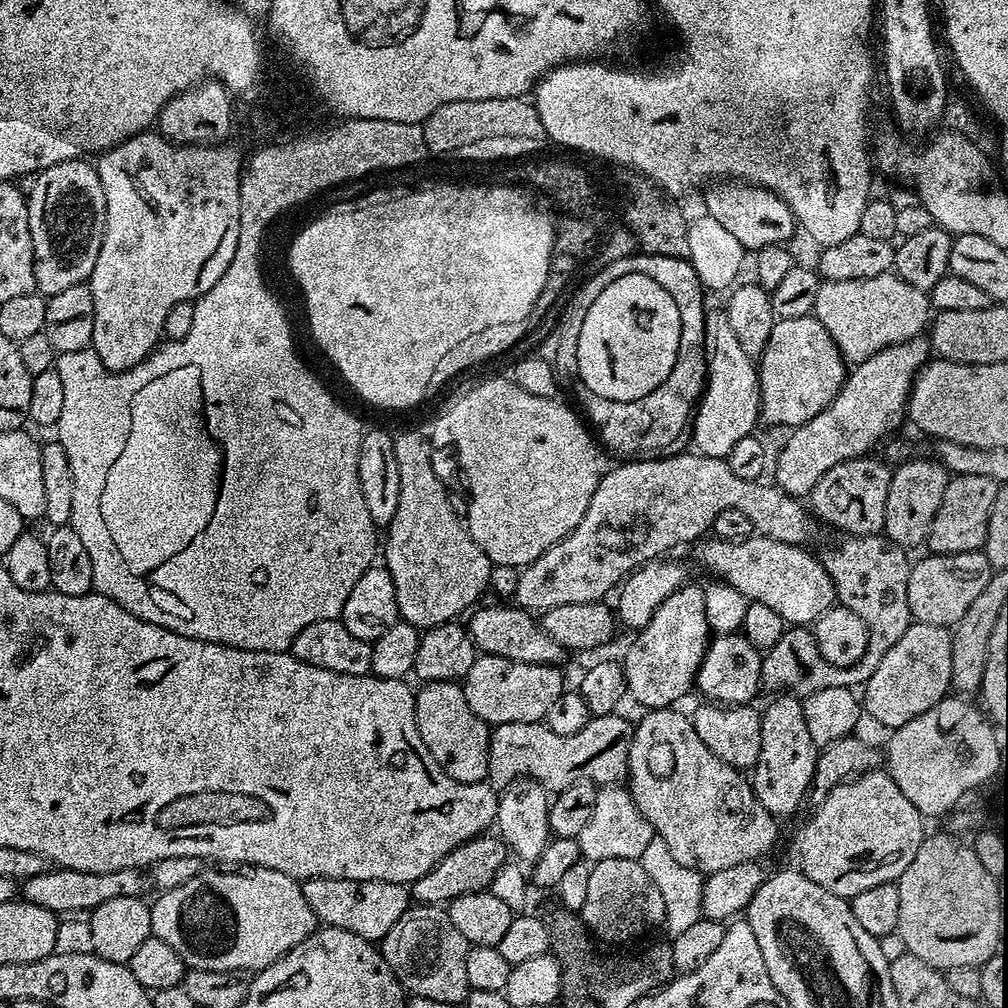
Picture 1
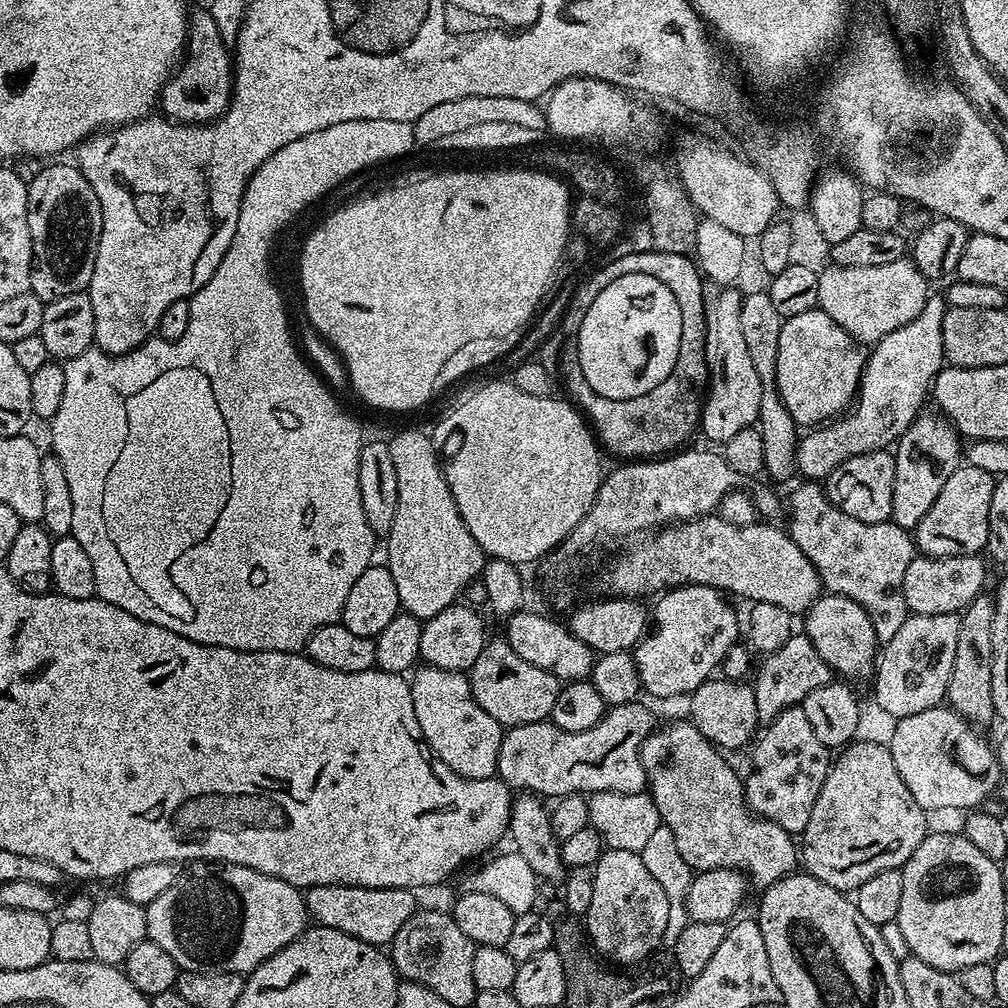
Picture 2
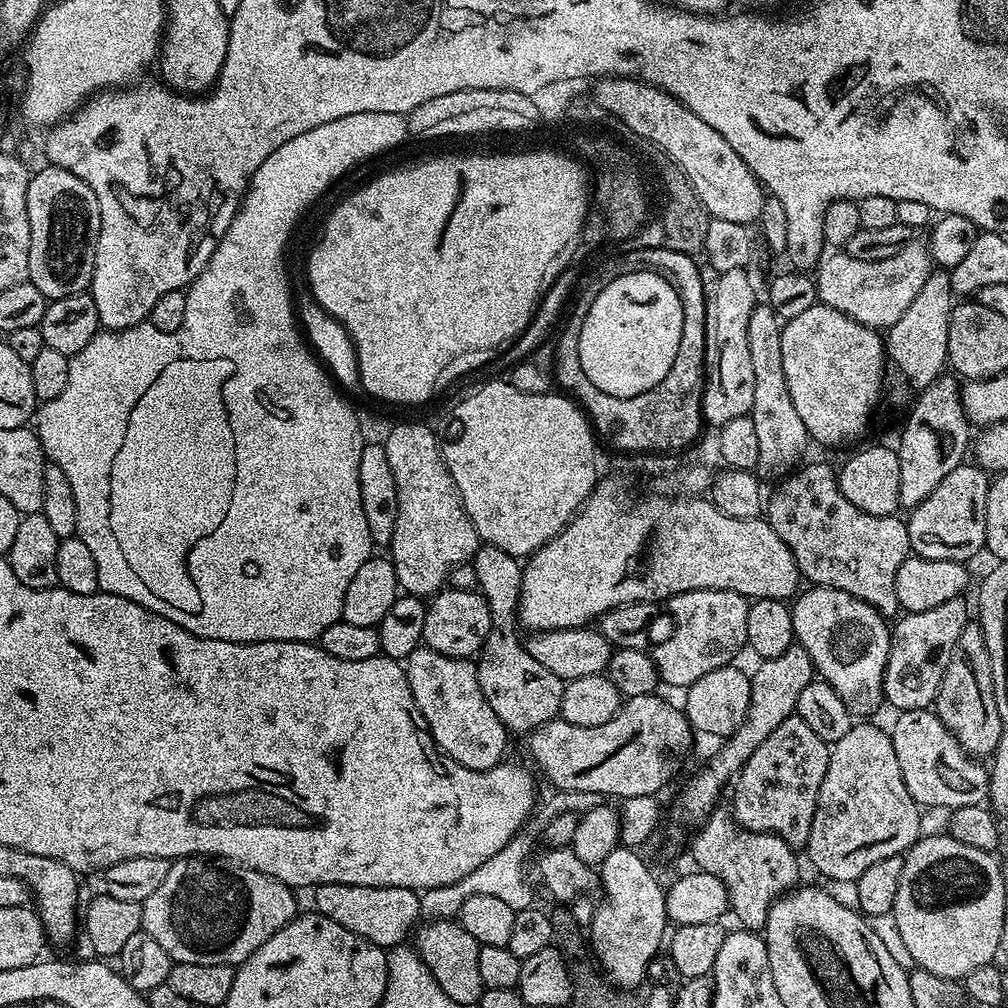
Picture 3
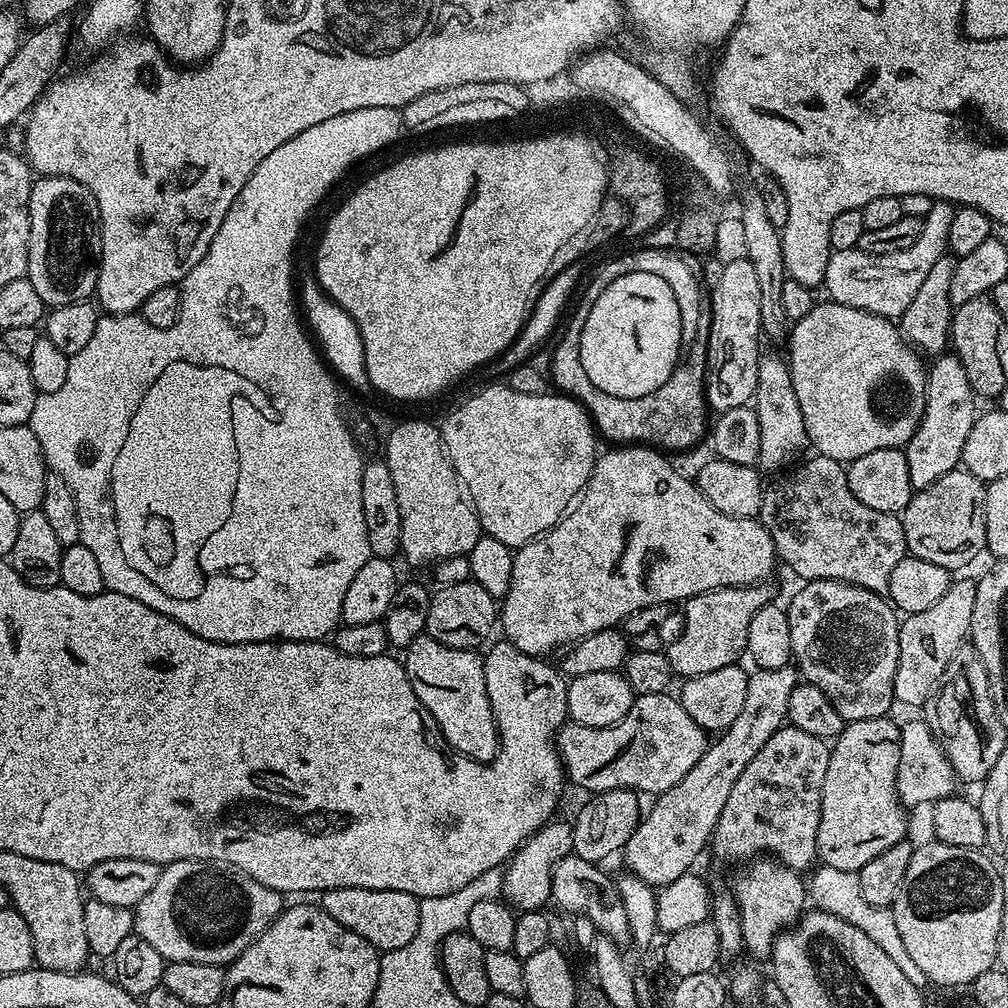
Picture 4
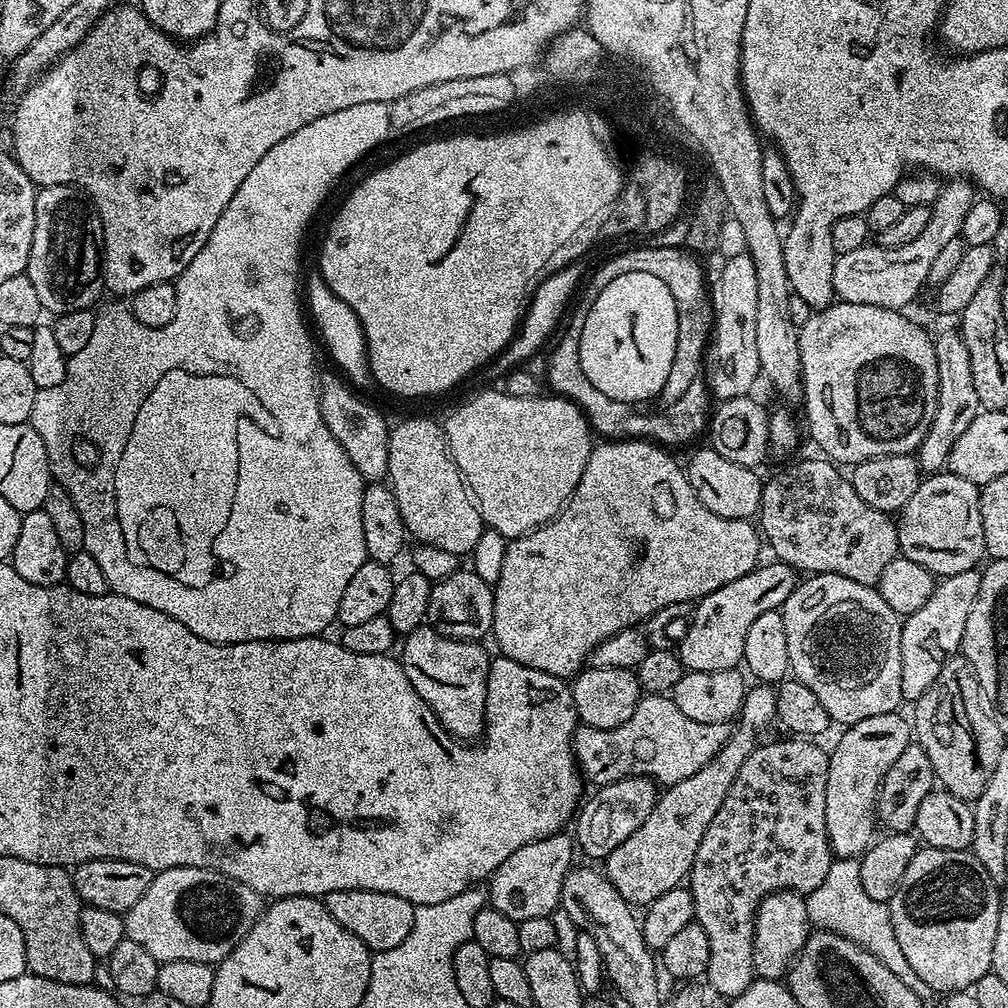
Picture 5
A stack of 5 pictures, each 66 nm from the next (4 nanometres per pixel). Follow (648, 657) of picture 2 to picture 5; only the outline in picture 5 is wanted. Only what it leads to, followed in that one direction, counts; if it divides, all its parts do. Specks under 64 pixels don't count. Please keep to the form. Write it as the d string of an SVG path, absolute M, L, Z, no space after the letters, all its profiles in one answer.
M761 563L750 574L734 582L726 582L726 586L695 601L692 621L684 637L678 640L678 655L687 671L709 672L736 668L744 654L746 630L750 630L761 614L783 609L786 598L790 598L796 588L798 573L788 564L771 563Z

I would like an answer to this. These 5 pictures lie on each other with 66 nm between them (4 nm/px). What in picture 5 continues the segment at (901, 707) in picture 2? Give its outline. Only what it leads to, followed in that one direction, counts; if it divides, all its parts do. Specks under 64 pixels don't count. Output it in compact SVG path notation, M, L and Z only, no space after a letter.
M976 568L962 570L962 574L950 574L937 583L926 606L914 610L914 614L903 617L902 634L902 694L905 701L915 702L934 686L942 666L951 656L961 651L962 634L966 630L966 618L978 598L980 572Z

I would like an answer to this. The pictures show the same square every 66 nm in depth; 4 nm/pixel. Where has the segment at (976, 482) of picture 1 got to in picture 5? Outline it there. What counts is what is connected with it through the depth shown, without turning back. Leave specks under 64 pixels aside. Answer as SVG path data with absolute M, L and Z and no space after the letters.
M947 470L929 475L921 479L914 498L900 509L896 529L899 555L918 562L918 566L926 566L937 578L976 568L981 563L980 556L985 555L980 488Z

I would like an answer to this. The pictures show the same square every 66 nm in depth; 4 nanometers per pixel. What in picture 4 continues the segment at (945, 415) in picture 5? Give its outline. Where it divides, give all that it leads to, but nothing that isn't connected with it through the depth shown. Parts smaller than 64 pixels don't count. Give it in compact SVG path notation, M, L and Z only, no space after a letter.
M941 354L927 365L926 406L918 430L909 438L904 453L906 466L910 466L913 489L929 488L942 474L957 471L962 458L962 446L974 426L978 415L978 397L972 391L970 378L955 354Z

